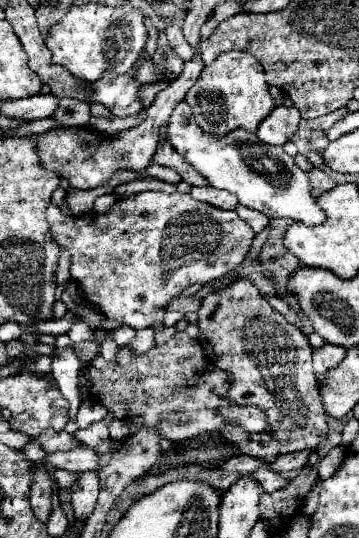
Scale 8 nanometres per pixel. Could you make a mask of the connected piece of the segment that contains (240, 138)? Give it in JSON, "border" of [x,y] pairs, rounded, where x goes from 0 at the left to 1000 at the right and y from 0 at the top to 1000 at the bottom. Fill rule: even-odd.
{"border":[[[507,186],[468,227],[468,264],[490,275],[490,283],[524,297],[596,349],[635,353],[663,364],[663,375],[724,390],[741,401],[813,405],[825,413],[847,413],[852,420],[880,420],[903,413],[903,394],[880,383],[880,368],[864,361],[864,342],[852,320],[841,320],[813,290],[791,286],[780,271],[730,268],[708,245],[680,238],[657,238],[657,257],[624,253],[579,253],[540,223],[529,197]]]}

